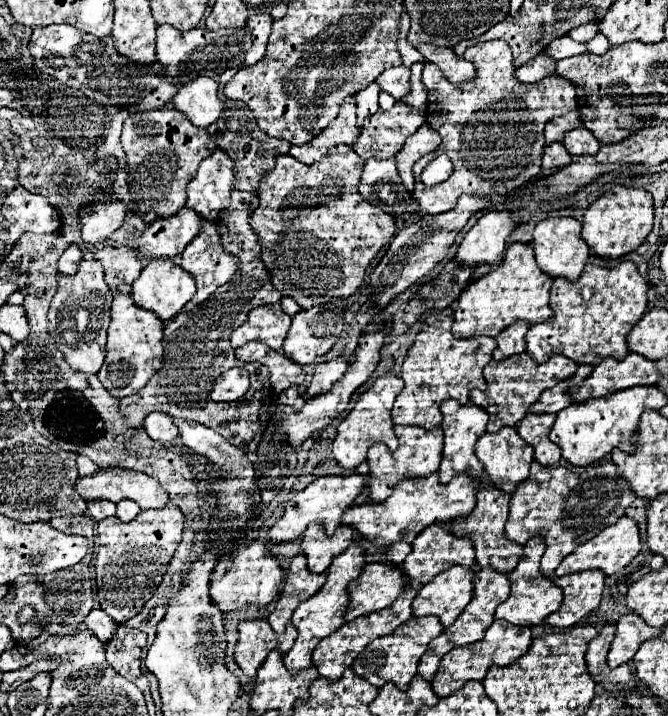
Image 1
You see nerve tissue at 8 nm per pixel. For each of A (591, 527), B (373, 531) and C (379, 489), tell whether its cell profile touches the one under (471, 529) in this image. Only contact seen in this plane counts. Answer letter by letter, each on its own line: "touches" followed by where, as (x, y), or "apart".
A: touches (505, 523)
B: touches (474, 506)
C: apart

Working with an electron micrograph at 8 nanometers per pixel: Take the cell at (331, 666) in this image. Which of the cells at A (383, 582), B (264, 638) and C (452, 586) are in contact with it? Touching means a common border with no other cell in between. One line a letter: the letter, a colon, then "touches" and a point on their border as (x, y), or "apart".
A: touches (381, 609)
B: apart
C: touches (412, 602)

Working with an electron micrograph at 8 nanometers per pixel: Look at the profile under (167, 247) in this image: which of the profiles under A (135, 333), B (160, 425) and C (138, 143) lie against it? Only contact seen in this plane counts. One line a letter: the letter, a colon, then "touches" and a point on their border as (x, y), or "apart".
A: apart
B: apart
C: touches (169, 215)

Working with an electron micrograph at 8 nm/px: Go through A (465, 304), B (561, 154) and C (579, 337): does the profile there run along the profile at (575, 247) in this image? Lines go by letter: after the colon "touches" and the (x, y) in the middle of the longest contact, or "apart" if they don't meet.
A: touches (537, 263)
B: apart
C: touches (568, 278)

